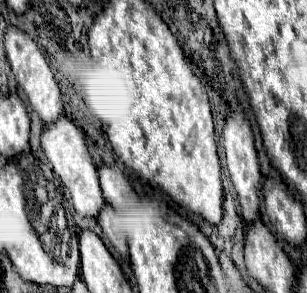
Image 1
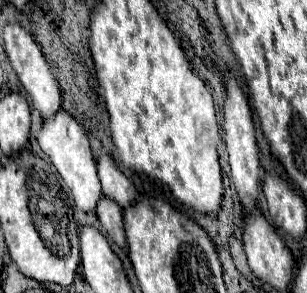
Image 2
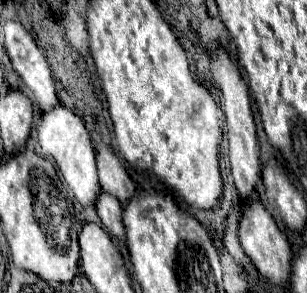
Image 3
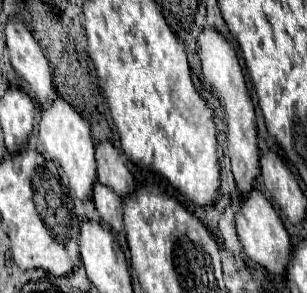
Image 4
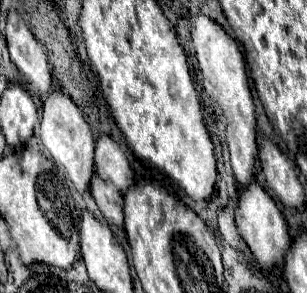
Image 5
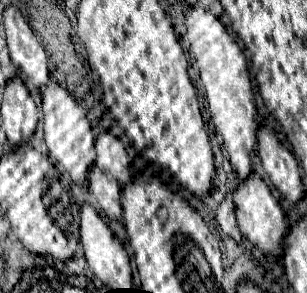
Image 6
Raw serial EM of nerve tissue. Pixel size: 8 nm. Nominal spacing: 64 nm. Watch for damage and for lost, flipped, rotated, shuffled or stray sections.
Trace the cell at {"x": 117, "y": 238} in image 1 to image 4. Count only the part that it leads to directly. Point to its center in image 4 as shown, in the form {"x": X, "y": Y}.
{"x": 110, "y": 208}

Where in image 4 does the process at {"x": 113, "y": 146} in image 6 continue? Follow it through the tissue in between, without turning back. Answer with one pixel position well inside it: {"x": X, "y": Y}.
{"x": 113, "y": 172}

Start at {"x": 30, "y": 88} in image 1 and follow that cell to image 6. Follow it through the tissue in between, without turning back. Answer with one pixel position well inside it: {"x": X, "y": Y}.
{"x": 28, "y": 55}

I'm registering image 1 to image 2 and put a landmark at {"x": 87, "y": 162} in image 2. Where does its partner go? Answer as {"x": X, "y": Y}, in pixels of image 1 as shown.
{"x": 87, "y": 162}

